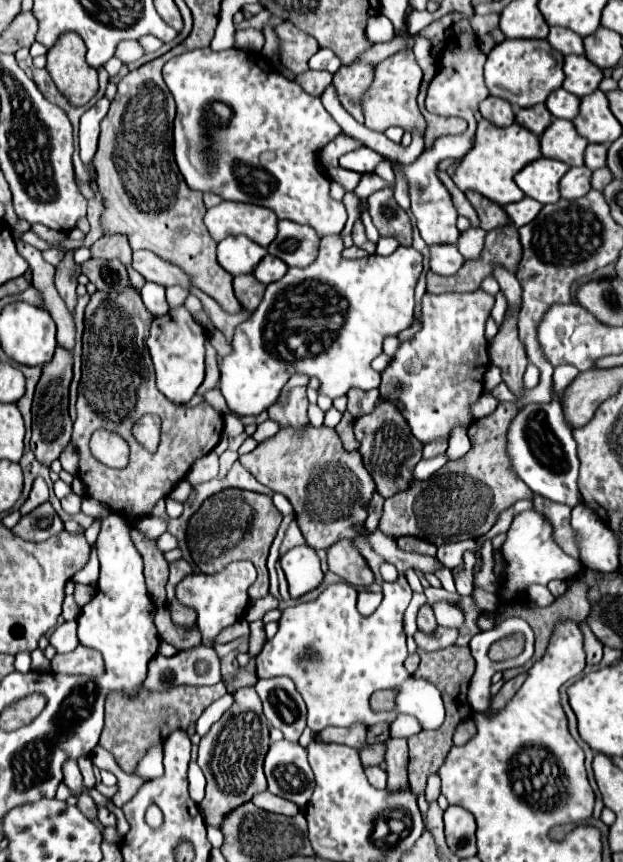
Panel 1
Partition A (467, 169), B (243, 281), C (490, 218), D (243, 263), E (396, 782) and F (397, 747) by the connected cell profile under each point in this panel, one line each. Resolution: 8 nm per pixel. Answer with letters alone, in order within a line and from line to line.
A
B
C
D
E F

